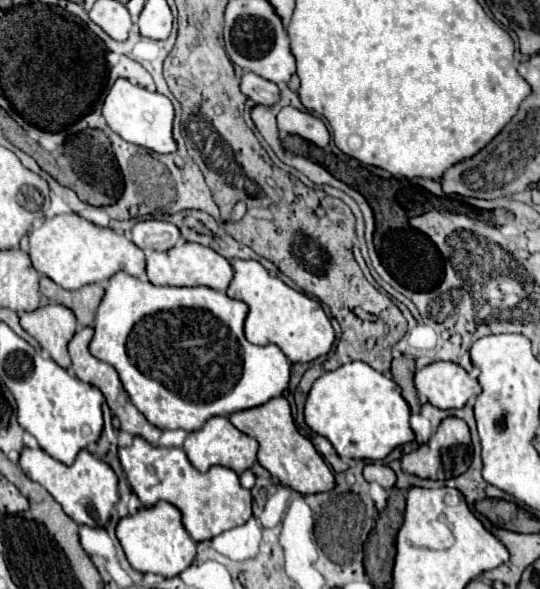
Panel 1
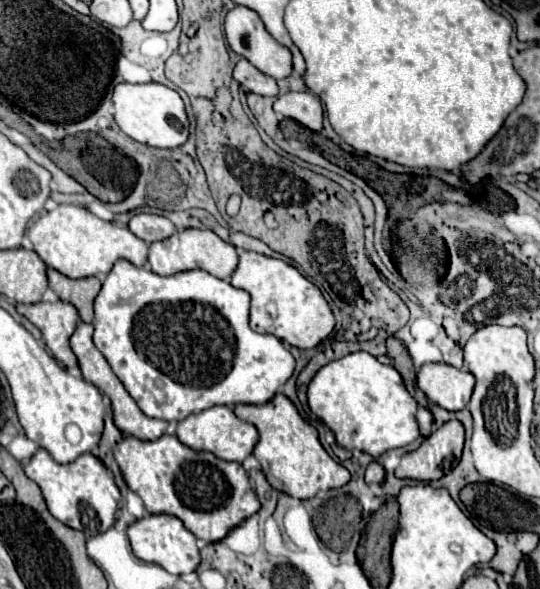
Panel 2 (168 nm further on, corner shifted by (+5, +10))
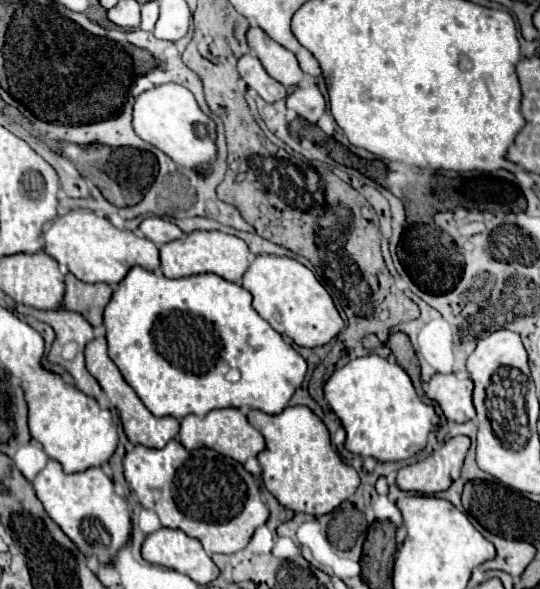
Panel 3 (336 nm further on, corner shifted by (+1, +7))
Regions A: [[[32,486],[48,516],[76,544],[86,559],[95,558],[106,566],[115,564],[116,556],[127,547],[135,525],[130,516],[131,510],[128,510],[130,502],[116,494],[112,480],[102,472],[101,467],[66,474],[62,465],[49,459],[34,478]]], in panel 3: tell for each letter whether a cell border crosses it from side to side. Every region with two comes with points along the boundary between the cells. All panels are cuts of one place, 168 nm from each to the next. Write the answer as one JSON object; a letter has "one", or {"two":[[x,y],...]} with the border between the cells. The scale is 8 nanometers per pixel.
{"A":"one"}

